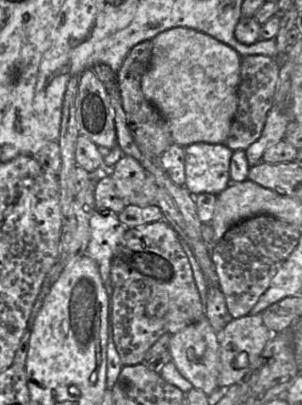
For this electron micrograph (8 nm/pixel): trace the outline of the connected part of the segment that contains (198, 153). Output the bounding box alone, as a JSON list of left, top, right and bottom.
[185,143,233,195]

